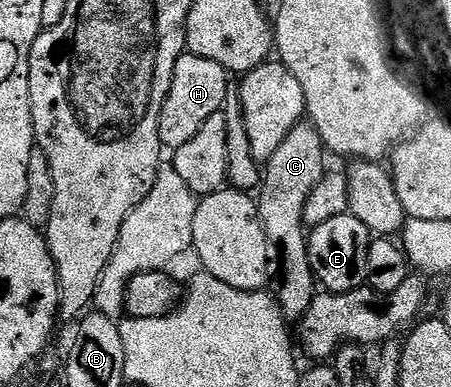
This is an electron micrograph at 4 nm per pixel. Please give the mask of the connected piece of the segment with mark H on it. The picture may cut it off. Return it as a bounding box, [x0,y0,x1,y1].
[159,51,229,150]

